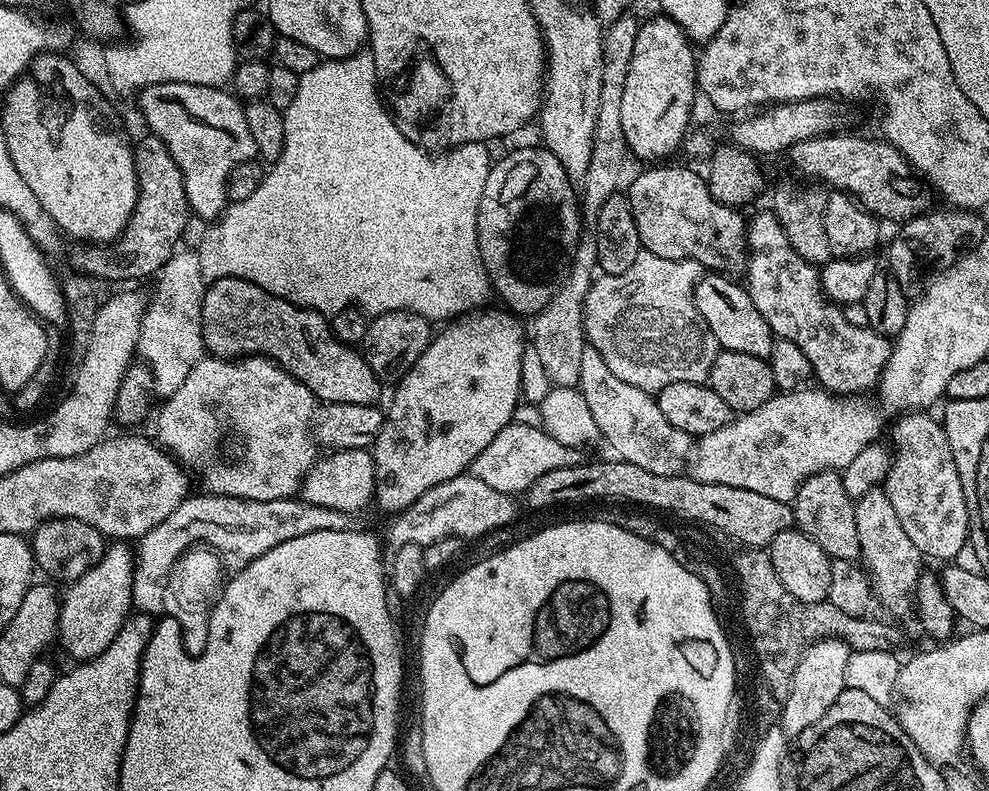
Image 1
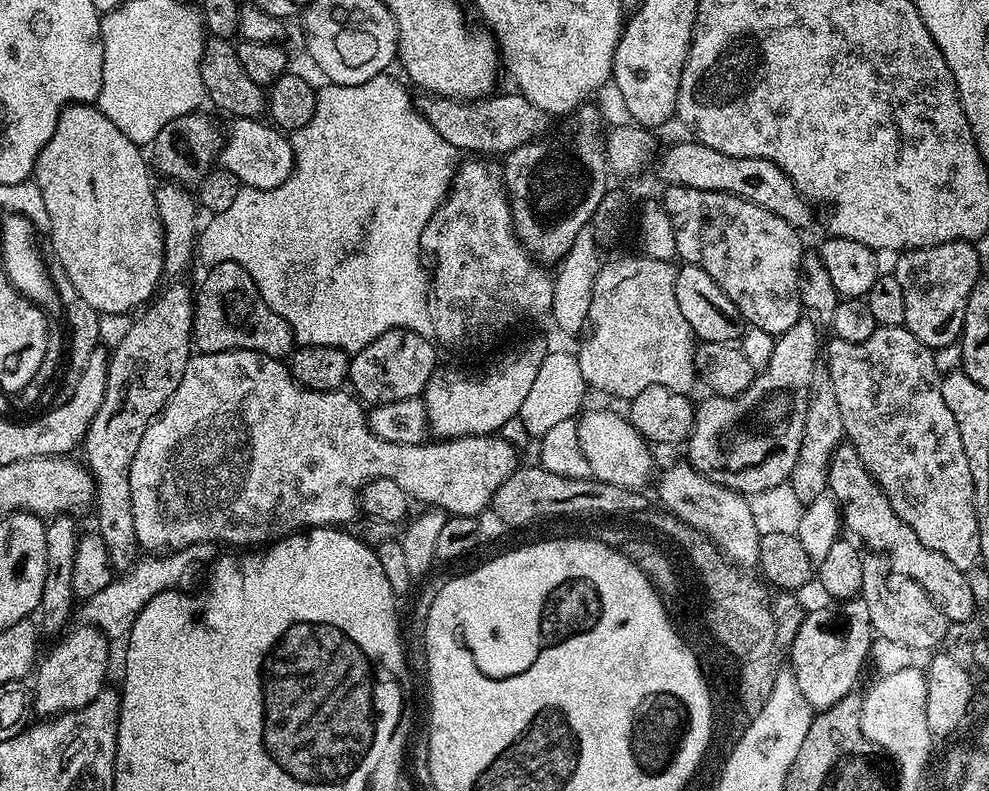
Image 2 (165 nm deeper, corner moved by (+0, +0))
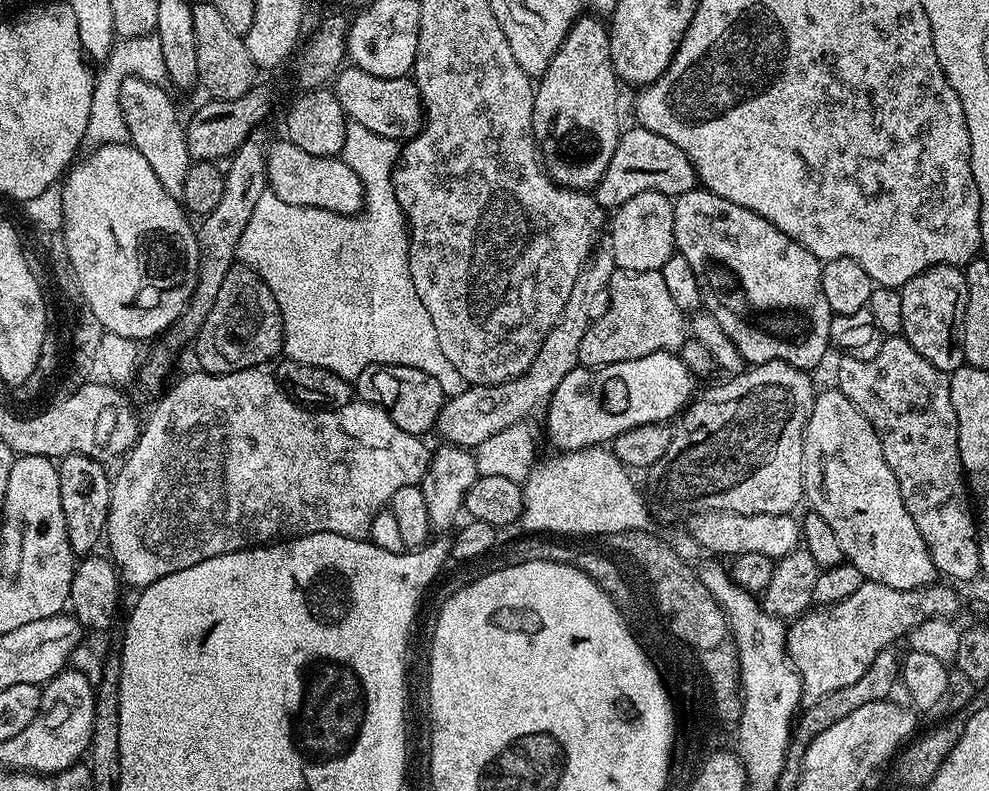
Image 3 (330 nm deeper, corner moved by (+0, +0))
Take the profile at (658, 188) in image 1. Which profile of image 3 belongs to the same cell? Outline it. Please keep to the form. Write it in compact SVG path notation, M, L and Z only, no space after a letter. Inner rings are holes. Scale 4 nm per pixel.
M693 190L672 200L676 252L690 262L698 278L703 307L726 330L730 342L738 346L745 365L784 360L790 366L813 370L830 352L830 322L834 313L822 294L822 262L806 246L798 246L778 226L766 222L762 214L746 210L707 190Z

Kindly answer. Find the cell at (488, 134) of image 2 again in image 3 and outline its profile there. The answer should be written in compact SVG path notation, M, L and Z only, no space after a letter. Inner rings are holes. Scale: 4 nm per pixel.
M355 66L341 67L334 77L334 91L345 117L366 130L374 130L382 138L407 142L420 132L424 123L424 106L415 80L408 76L382 78Z

